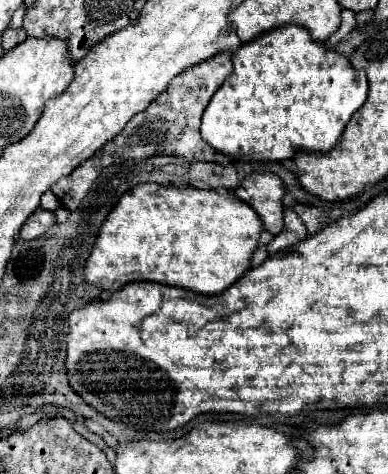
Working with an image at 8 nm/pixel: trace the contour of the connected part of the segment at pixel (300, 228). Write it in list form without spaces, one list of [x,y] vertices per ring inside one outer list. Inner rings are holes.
[[[286,208],[284,210],[284,230],[274,238],[274,242],[268,244],[268,252],[276,254],[284,248],[290,248],[292,244],[302,242],[306,236],[308,236],[308,230],[302,218],[292,208]]]

